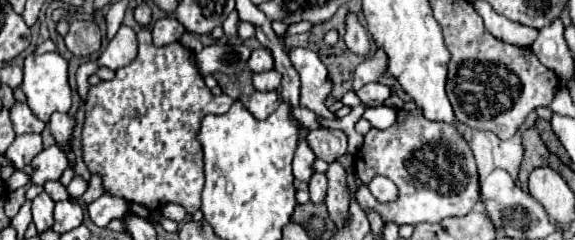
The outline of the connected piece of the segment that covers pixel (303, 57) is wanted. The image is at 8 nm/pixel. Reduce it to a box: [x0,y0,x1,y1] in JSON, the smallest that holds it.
[289,47,333,119]

